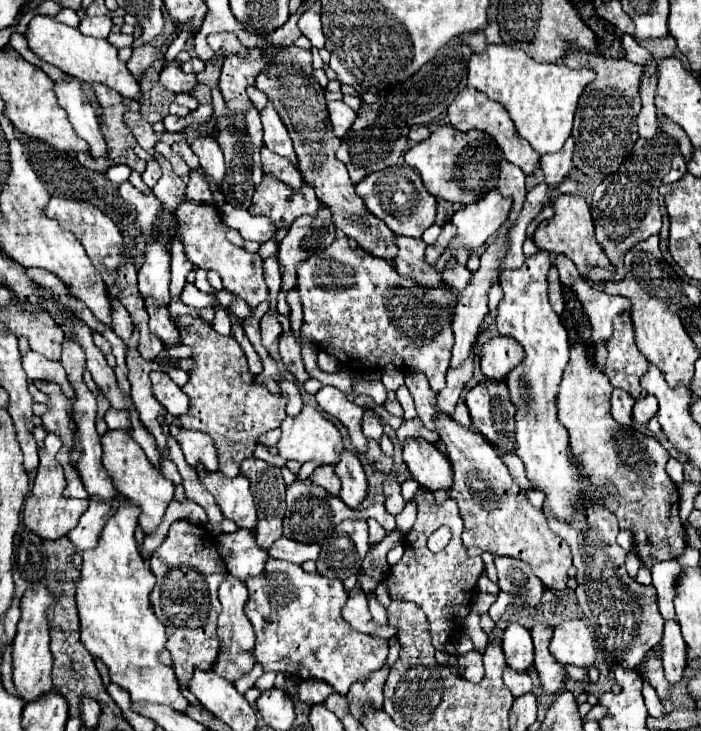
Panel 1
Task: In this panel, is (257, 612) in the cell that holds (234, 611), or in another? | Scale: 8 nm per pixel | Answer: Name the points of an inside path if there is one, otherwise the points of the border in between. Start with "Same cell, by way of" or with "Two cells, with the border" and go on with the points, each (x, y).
Two cells, with the border (245, 582), (249, 592), (245, 613), (248, 620), (252, 623), (255, 632), (254, 649), (250, 651), (250, 654), (253, 654), (255, 663)

